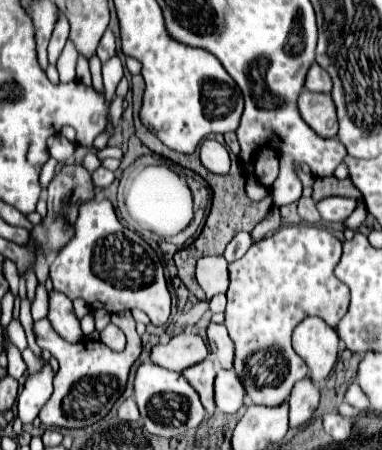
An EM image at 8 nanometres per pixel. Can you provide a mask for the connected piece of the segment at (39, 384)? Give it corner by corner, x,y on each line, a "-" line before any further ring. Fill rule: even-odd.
46,362
41,371
37,371
24,384
17,399
17,417
27,425
33,423
41,407
47,403
53,392
54,373

